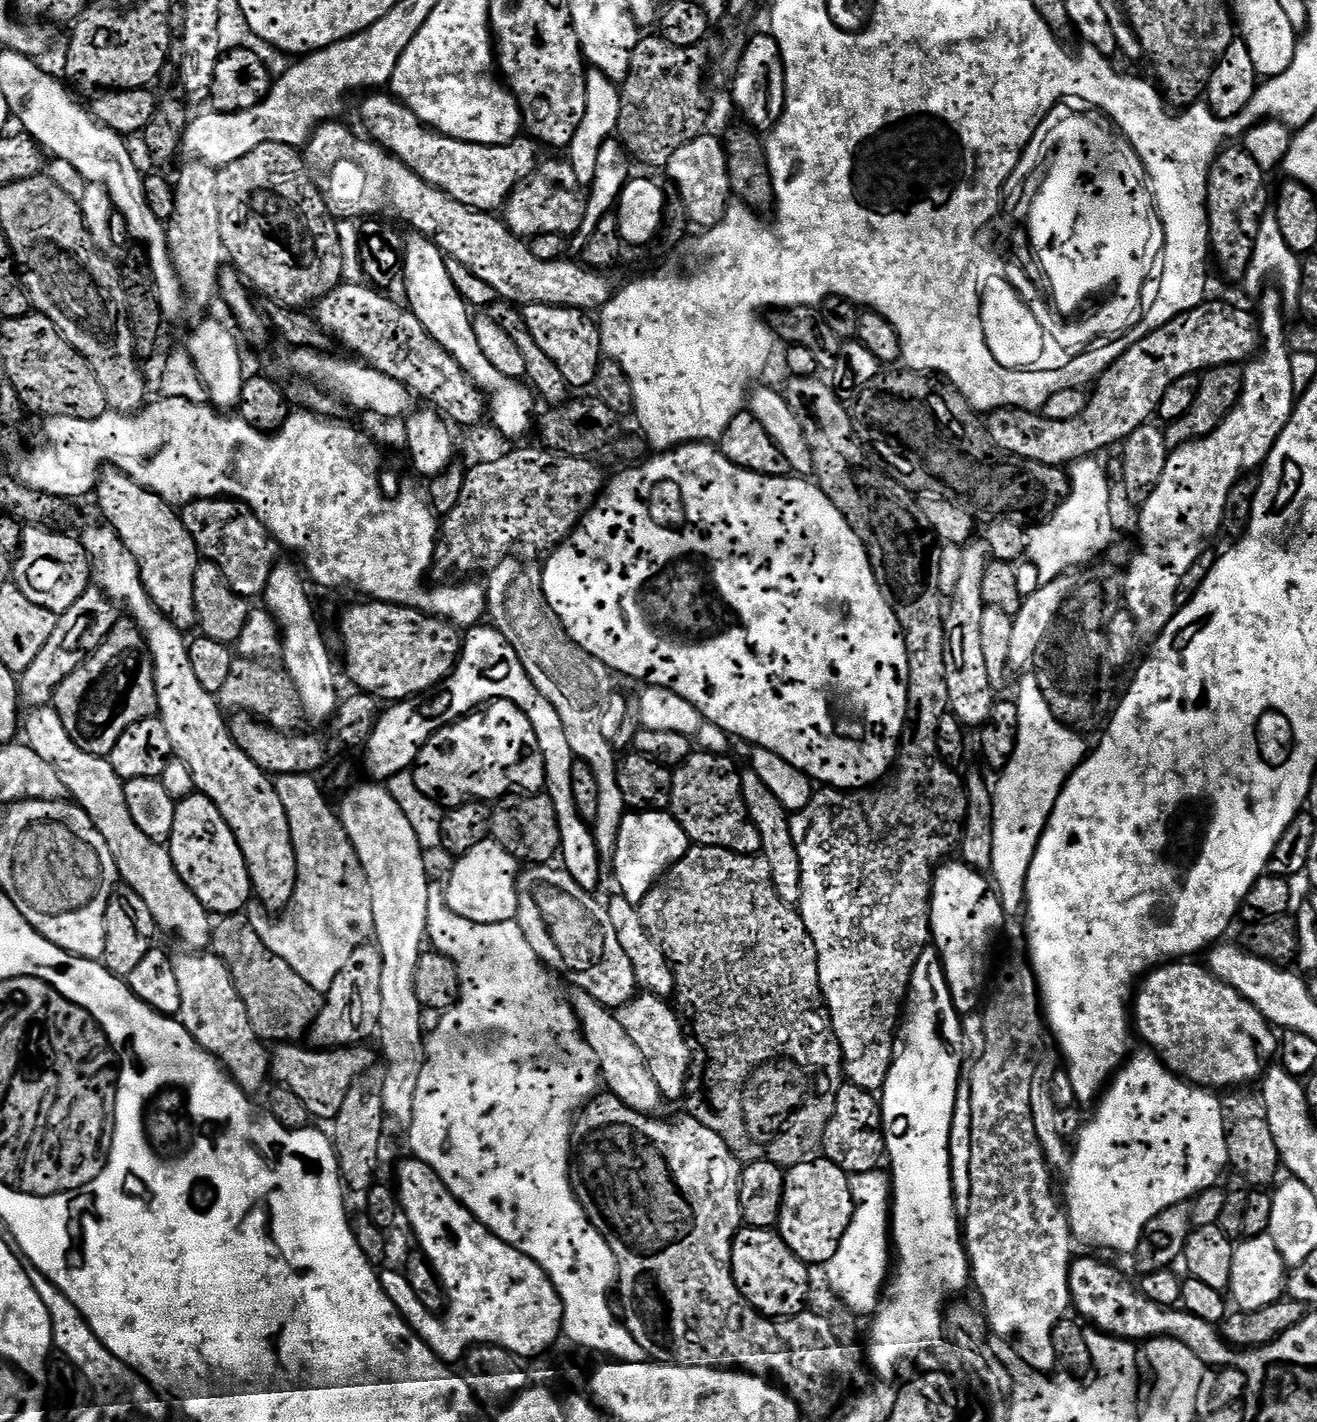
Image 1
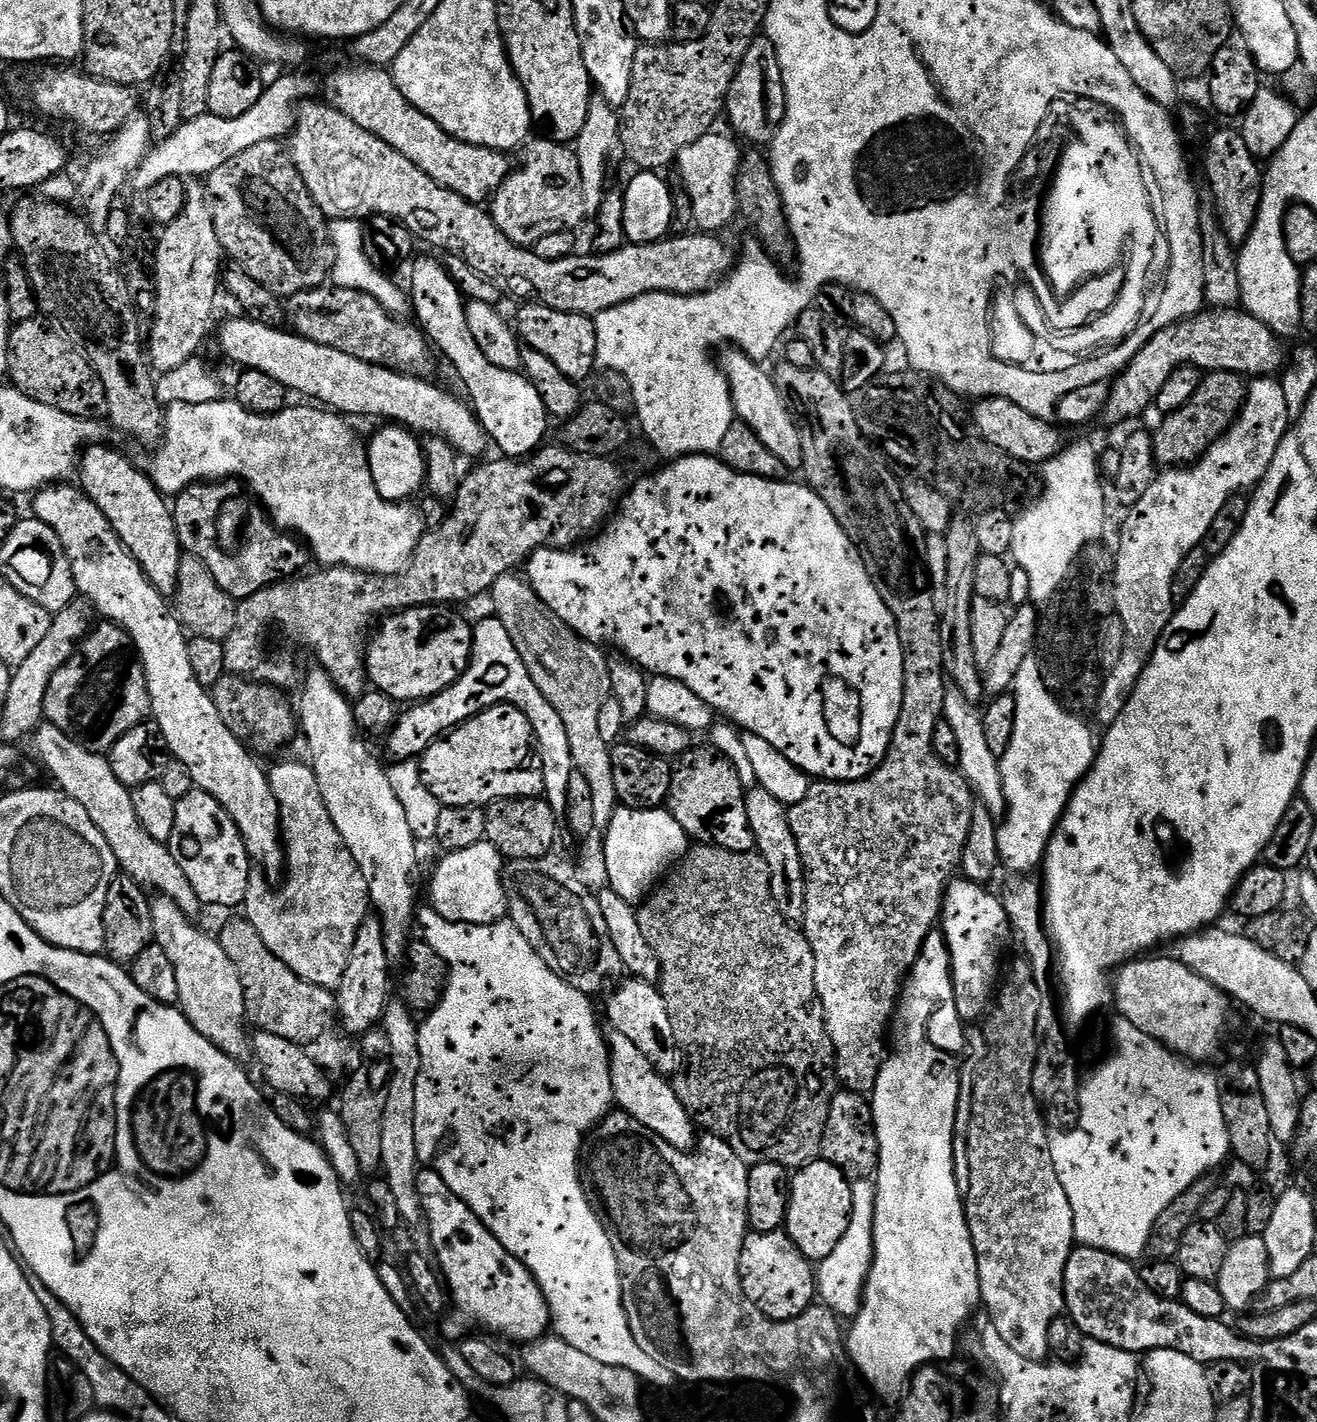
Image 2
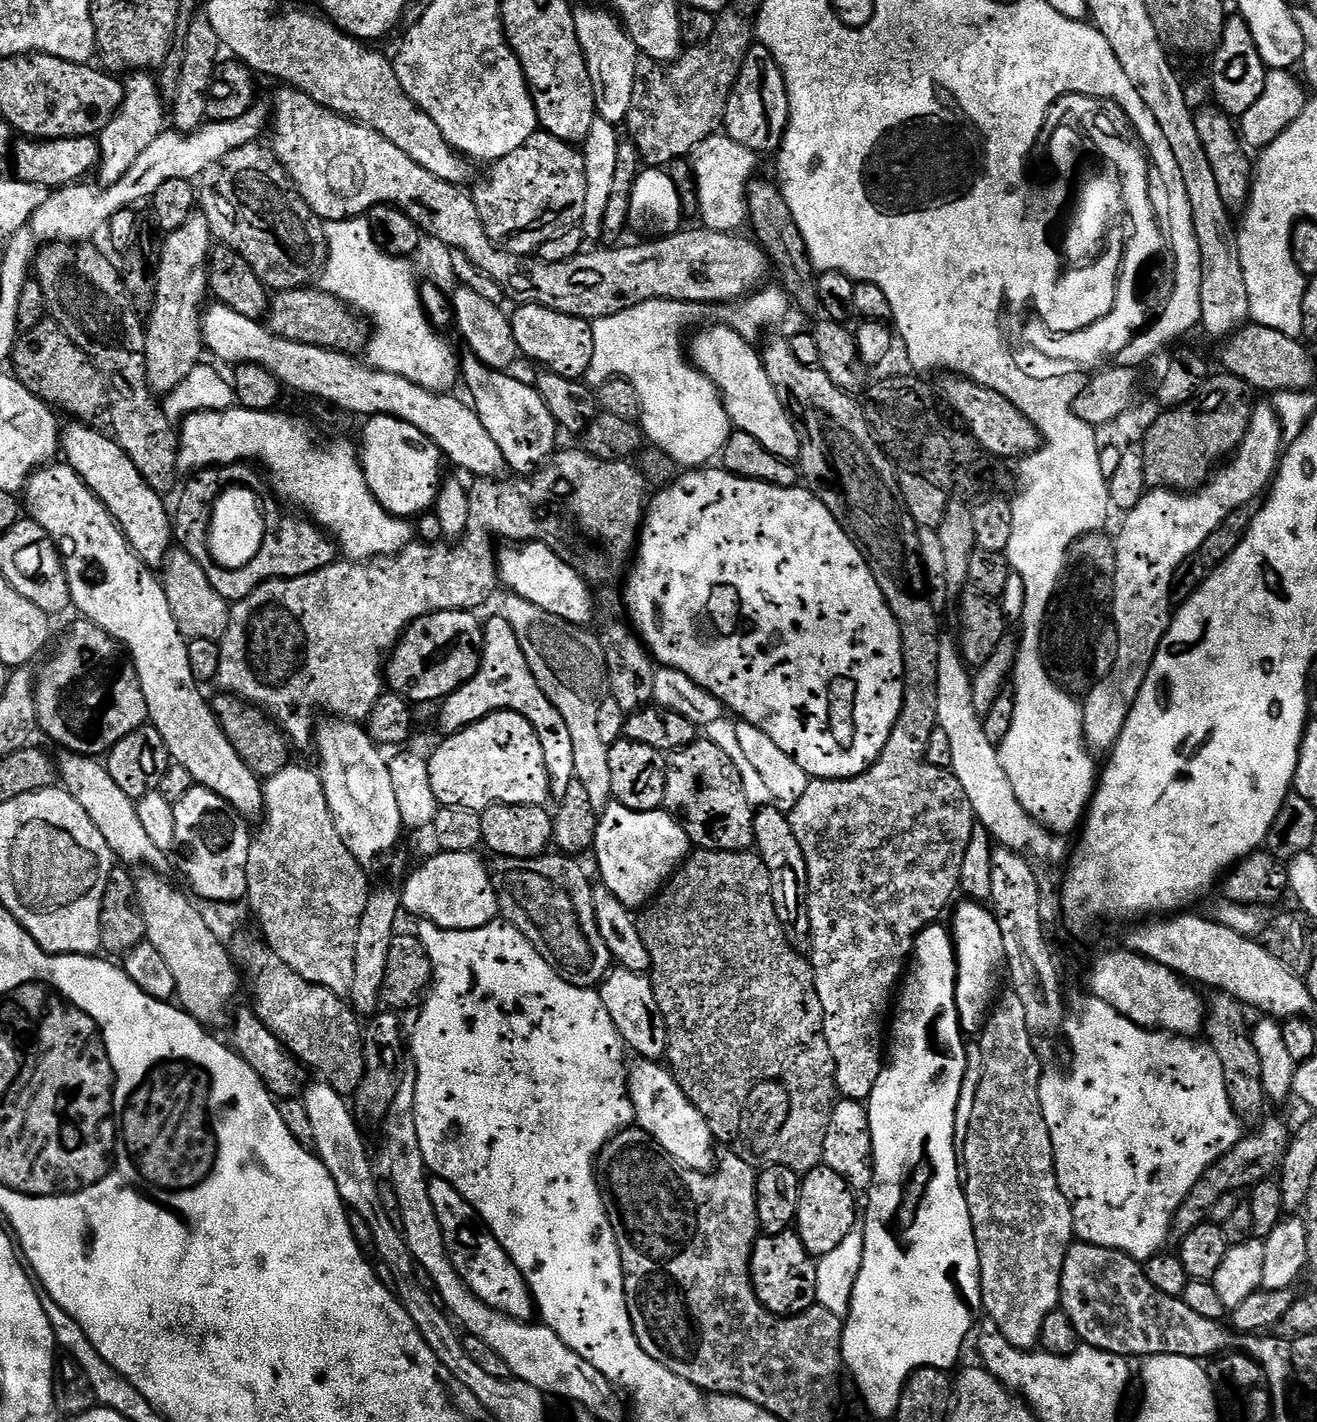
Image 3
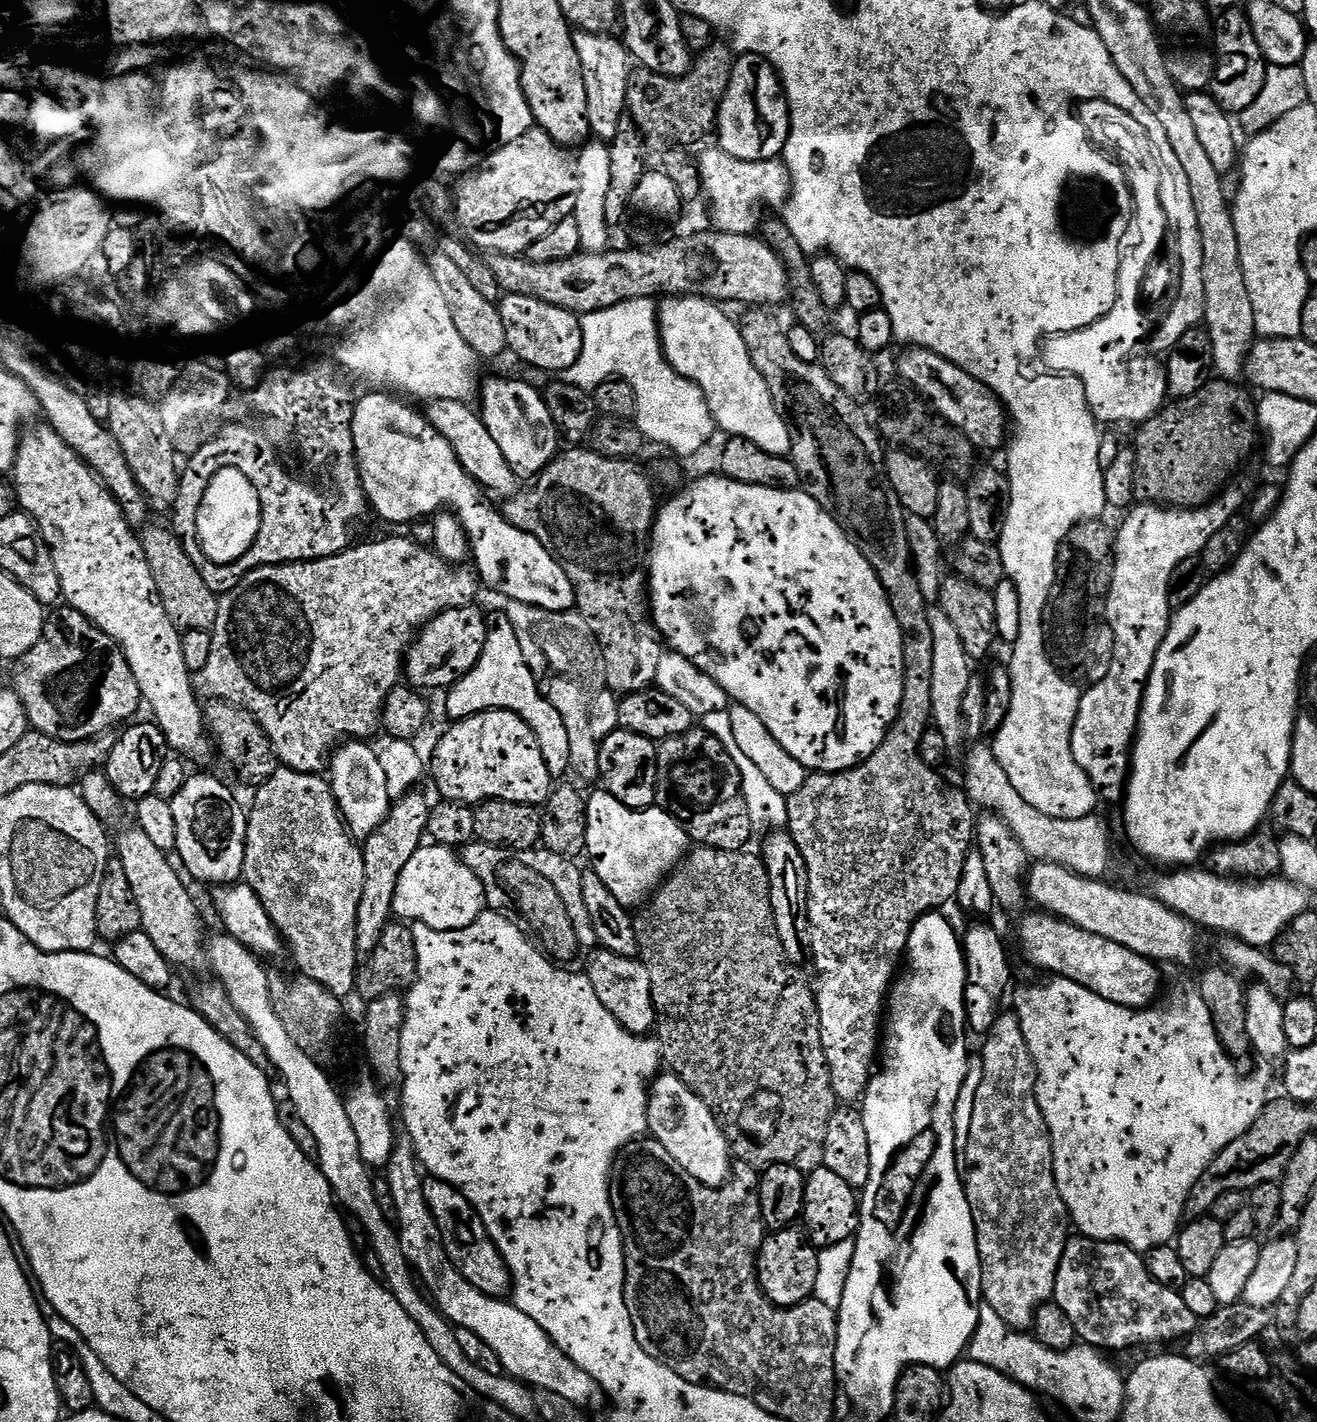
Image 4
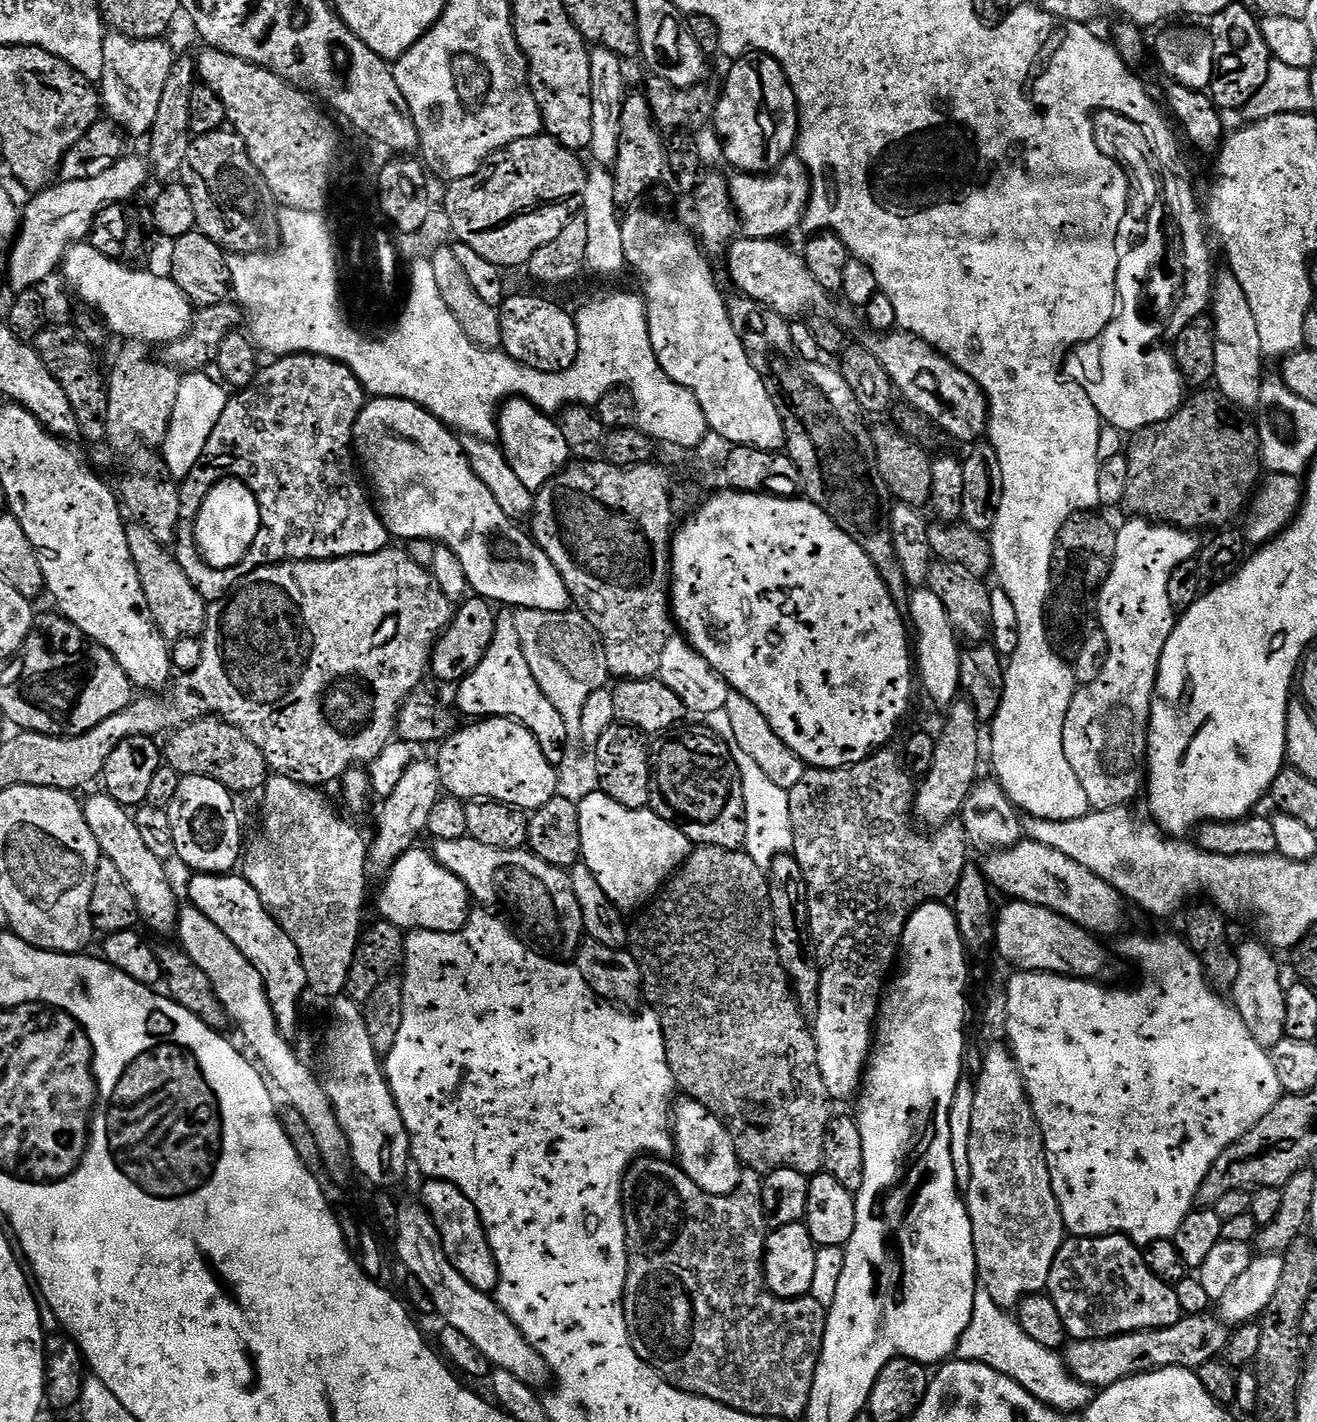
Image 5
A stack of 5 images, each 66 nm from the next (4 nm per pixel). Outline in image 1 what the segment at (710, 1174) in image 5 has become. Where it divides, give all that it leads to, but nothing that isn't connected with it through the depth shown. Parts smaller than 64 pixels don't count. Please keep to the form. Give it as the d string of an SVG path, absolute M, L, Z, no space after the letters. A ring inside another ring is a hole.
M579 990L573 991L570 1003L580 1020L580 1030L594 1050L600 1063L602 1084L611 1095L617 1096L622 1102L639 1112L659 1113L662 1097L658 1090L658 1082L654 1082L654 1074L646 1066L646 1058L642 1058L642 1050L634 1046L630 1034L626 1034L622 1022L618 1022L615 1011L602 1002L590 998L590 994Z

